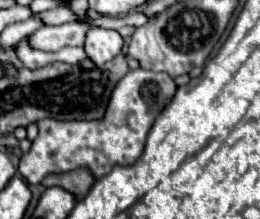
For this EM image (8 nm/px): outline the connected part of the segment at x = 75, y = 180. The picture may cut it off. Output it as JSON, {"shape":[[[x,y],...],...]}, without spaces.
{"shape":[[[78,168],[78,170],[66,172],[66,174],[46,176],[46,178],[42,180],[42,186],[44,186],[44,188],[58,186],[58,188],[74,194],[78,200],[90,190],[92,184],[94,184],[94,178],[92,178],[92,174],[90,174],[86,168]]]}

